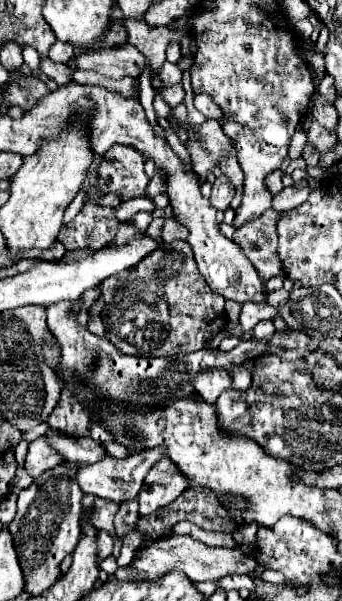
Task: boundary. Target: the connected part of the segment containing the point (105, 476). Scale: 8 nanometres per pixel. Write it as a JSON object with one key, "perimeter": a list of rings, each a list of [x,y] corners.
{"perimeter":[[[148,448],[144,452],[134,452],[130,454],[128,458],[122,458],[122,460],[116,460],[112,456],[96,462],[96,464],[90,464],[90,466],[82,466],[76,474],[78,478],[78,484],[80,488],[86,492],[86,494],[96,494],[104,500],[110,500],[110,502],[116,502],[116,504],[122,504],[122,502],[128,502],[132,498],[138,496],[142,484],[144,484],[144,478],[148,474],[148,470],[158,462],[166,458],[164,456],[164,448]]]}

